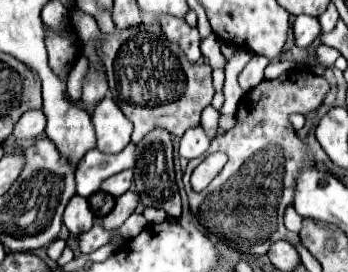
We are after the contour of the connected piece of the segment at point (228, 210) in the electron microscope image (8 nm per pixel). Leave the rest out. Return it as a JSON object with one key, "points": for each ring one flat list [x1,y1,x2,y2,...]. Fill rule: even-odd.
{"points":[[292,69,274,81,262,81,256,89,252,89,252,93,246,93,246,99,240,103,238,115,236,115,238,123,210,145,210,151,228,153,228,163,224,165,220,175,208,185,208,189,200,193,192,191,190,183,184,183,192,215,212,235,222,239,228,247,248,255,264,255,268,247,278,239,286,239,292,245,298,245,298,233,288,231,282,223,282,217,284,217,284,209,294,201,294,183,300,169,306,165,312,165,314,157,308,151,308,147,296,137,296,131,292,129,288,115,290,113,306,115,310,111,316,111,322,105,328,91,330,91,330,85,324,77,318,77,304,69]]}

